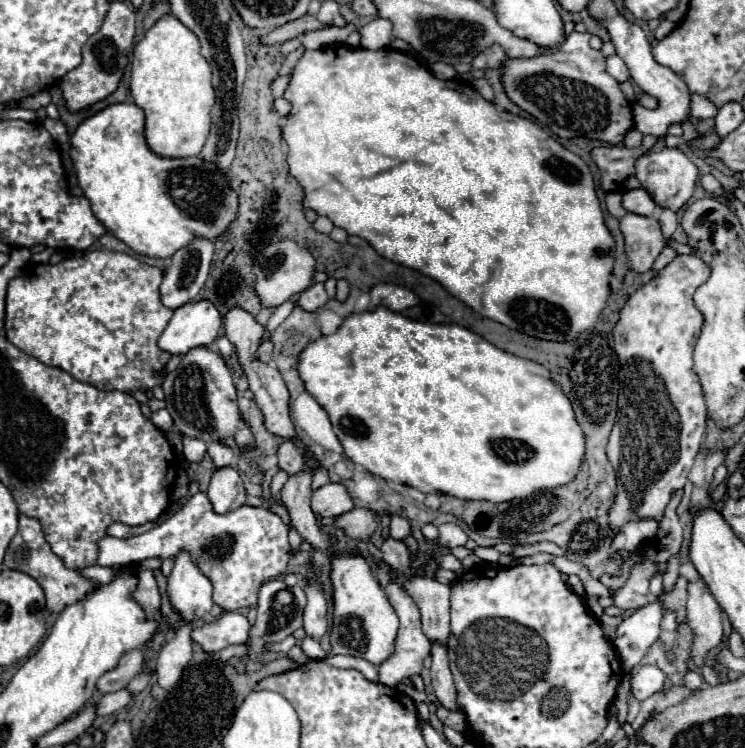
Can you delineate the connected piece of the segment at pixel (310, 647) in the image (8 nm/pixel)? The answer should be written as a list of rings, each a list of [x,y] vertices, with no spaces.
[[[305,637],[300,647],[304,653],[311,659],[323,659],[326,655],[320,644],[311,637]]]

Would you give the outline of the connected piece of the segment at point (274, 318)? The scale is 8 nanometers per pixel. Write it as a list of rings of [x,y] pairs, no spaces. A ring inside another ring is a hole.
[[[295,295],[291,297],[287,302],[279,306],[270,317],[266,329],[271,332],[277,328],[297,307],[297,300],[299,300],[299,296]]]

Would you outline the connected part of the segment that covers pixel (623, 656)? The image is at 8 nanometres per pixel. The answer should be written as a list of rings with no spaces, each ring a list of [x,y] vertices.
[[[653,600],[647,606],[635,610],[631,616],[627,616],[619,628],[617,638],[613,640],[615,654],[623,666],[623,670],[629,670],[641,662],[647,648],[657,642],[661,634],[661,620],[665,614],[665,606],[661,600]]]

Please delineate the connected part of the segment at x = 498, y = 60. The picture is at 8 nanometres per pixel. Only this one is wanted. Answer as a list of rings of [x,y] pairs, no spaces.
[[[491,46],[485,52],[481,52],[475,60],[473,60],[473,68],[475,70],[491,70],[491,68],[501,68],[507,62],[507,56],[503,52],[501,46]]]

